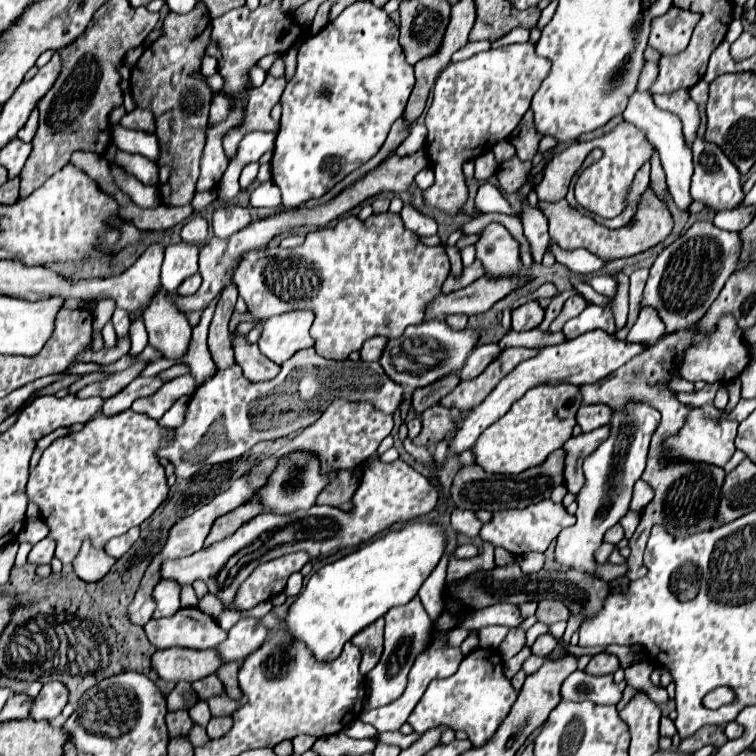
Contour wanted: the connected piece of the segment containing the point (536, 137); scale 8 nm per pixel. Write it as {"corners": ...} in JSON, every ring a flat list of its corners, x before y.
{"corners":[[528,110,528,112,524,114,524,118,520,120,518,128,516,128,514,140,510,140,510,142,516,146,518,158,534,158,534,154,536,154,536,150,538,150,540,138,542,138,542,136,536,132,534,122,532,122,532,112]]}

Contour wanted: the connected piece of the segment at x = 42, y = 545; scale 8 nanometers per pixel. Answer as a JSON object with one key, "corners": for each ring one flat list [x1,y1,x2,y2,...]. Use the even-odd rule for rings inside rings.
{"corners":[[50,538,40,540,40,542,30,550,28,562,32,562,32,564,50,564,50,560,54,558,54,548,56,548,56,544,52,544,52,542,54,542,54,540,50,540]]}

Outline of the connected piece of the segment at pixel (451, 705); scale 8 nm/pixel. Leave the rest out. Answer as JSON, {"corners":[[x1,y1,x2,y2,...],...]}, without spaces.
{"corners":[[478,648,468,654,454,676,430,682,422,700,412,710,408,724,418,732,426,732,438,724,448,724,454,730,464,730,474,746,484,746,490,736,498,730,504,716,508,716,518,692,502,670,502,656,496,650]]}

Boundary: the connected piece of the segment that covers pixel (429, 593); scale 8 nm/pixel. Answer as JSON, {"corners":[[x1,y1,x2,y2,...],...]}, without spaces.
{"corners":[[444,554,440,558,440,564,434,568,432,576,422,584,418,596,430,616,432,622,436,622,442,612,444,612,444,596,442,596,442,586,444,586,444,578,446,578,446,568,448,568,448,560,450,560,450,554]]}

